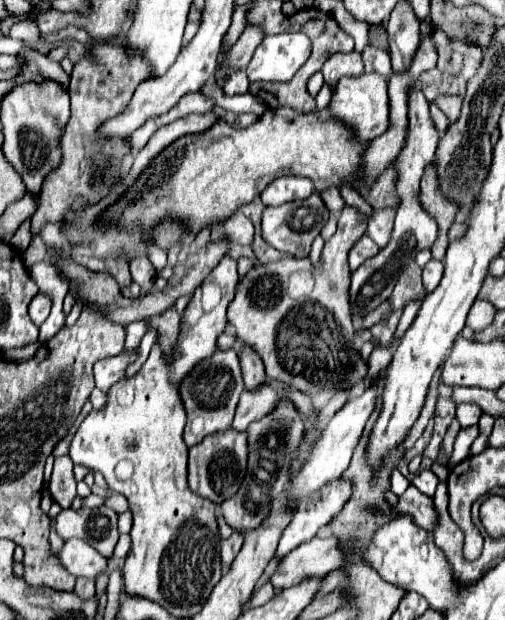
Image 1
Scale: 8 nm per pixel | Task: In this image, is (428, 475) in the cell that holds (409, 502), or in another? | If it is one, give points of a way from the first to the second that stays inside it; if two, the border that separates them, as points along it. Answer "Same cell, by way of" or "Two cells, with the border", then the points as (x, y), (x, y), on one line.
Two cells, with the border (411, 483), (413, 483), (414, 486), (416, 486), (416, 488), (418, 488), (418, 490), (420, 490), (423, 494), (426, 494), (427, 496), (433, 498)

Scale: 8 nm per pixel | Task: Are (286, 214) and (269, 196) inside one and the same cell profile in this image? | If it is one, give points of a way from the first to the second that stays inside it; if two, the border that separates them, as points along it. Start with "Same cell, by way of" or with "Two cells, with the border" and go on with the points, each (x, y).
Two cells, with the border (265, 207), (276, 207), (281, 206), (282, 204), (287, 204), (288, 202), (304, 200), (304, 198), (308, 198), (308, 196), (311, 196), (315, 191)

